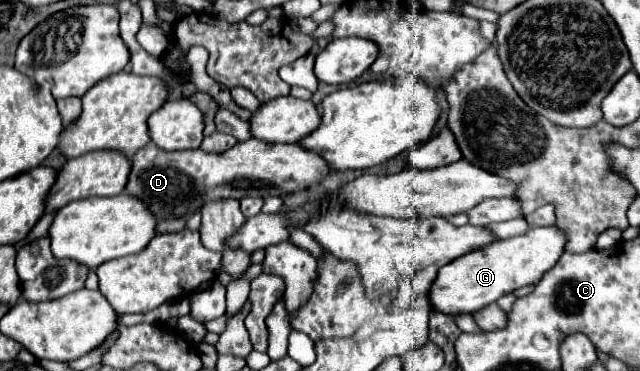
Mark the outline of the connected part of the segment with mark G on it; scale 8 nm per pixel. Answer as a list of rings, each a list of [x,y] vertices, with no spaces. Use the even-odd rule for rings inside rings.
[[[538,227],[528,231],[528,235],[496,241],[488,247],[470,251],[440,269],[438,277],[432,281],[432,287],[428,291],[430,307],[432,311],[444,315],[474,313],[510,291],[516,291],[530,283],[538,283],[540,277],[564,253],[564,243],[566,239],[558,233],[556,227]]]

